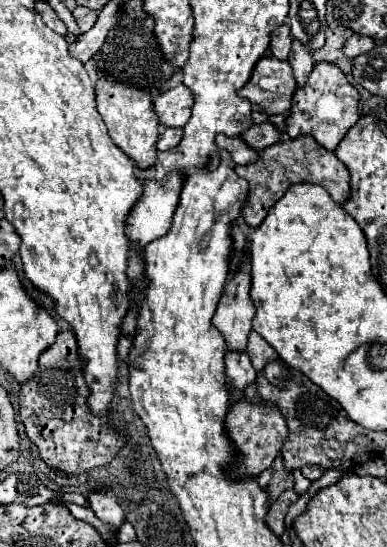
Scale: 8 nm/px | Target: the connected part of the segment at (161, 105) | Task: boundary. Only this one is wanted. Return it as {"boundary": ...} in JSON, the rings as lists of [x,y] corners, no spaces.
{"boundary":[[[185,84],[169,88],[155,100],[155,114],[167,128],[183,128],[191,116],[193,92]]]}

